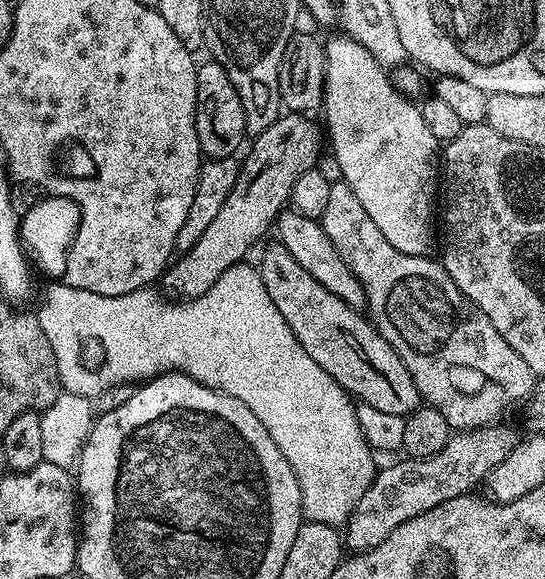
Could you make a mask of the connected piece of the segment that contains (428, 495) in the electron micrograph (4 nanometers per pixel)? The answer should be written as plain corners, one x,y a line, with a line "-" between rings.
491,425
475,427
473,431
459,431
451,434
448,445
427,459
403,458
403,463
394,463
375,474
370,488
360,497
356,509
350,514
350,520
344,524
344,543
351,552
367,551
396,525
404,525
404,521
412,521
420,513
428,513
428,509
436,509
444,501
452,501
452,497
469,495
474,487
481,484
512,453
516,436
510,427

